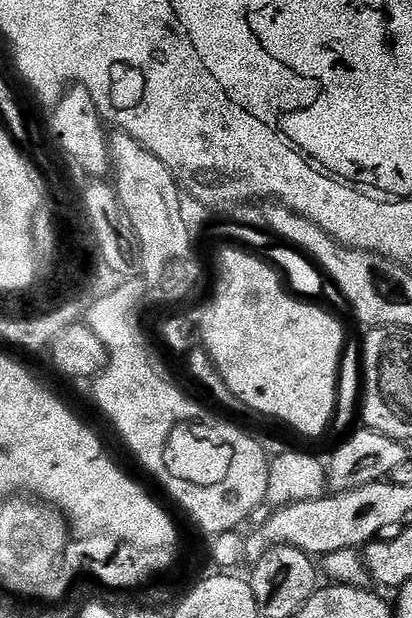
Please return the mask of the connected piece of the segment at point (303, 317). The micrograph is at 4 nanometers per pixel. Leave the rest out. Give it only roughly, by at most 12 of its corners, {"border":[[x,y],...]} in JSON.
{"border":[[229,253],[202,346],[250,411],[316,438],[344,326]]}

